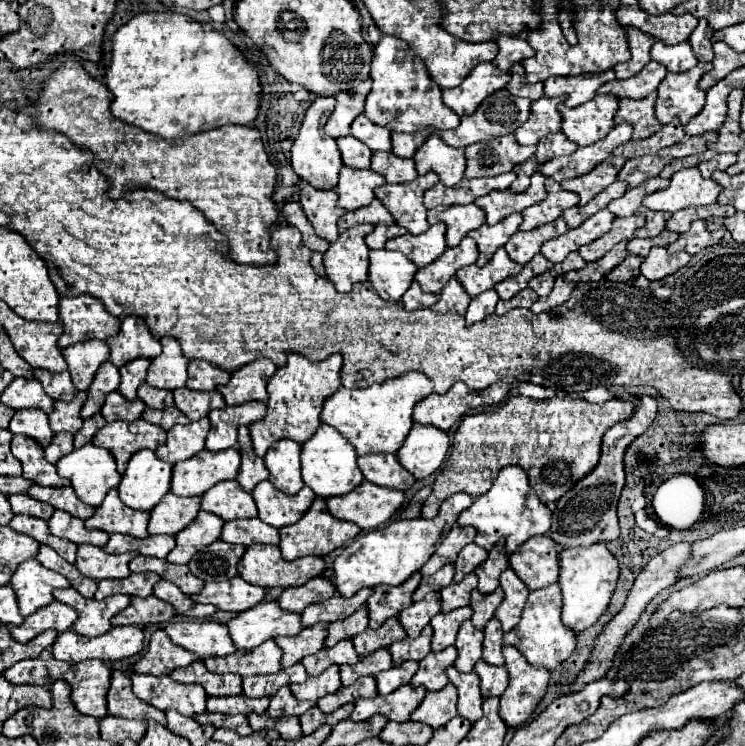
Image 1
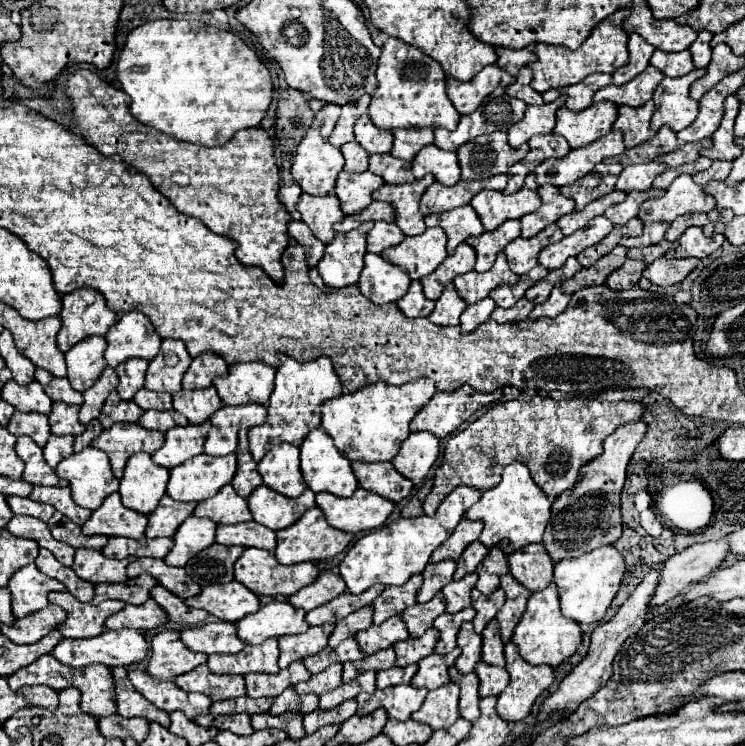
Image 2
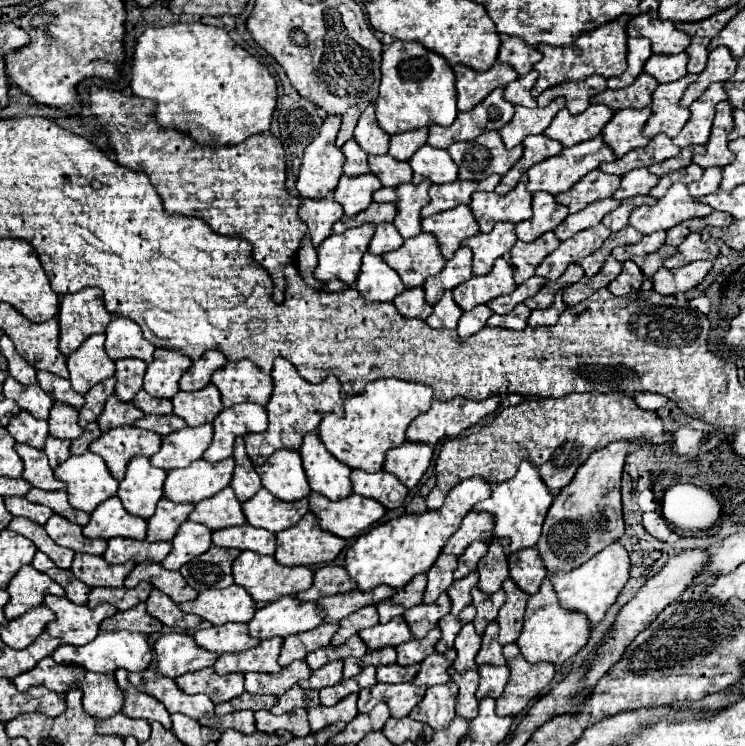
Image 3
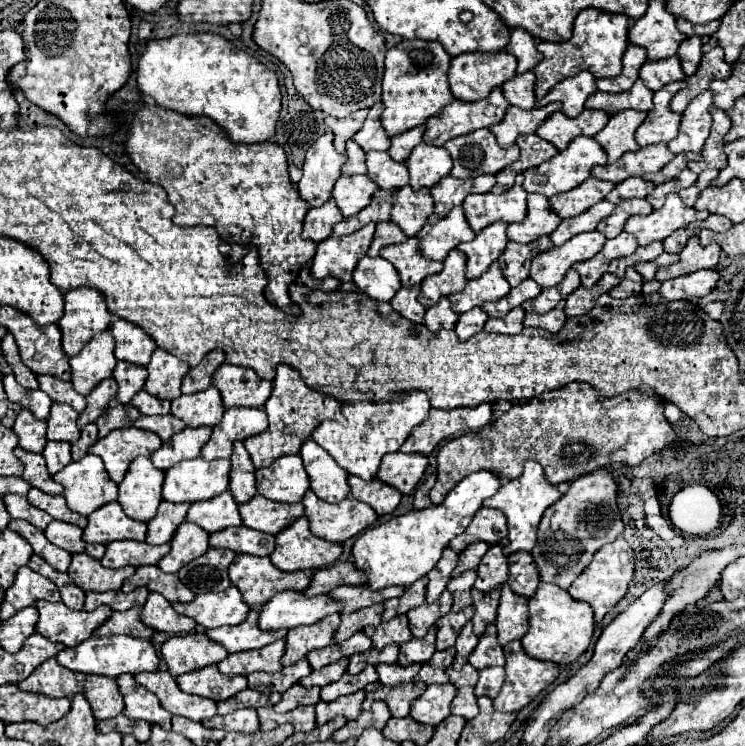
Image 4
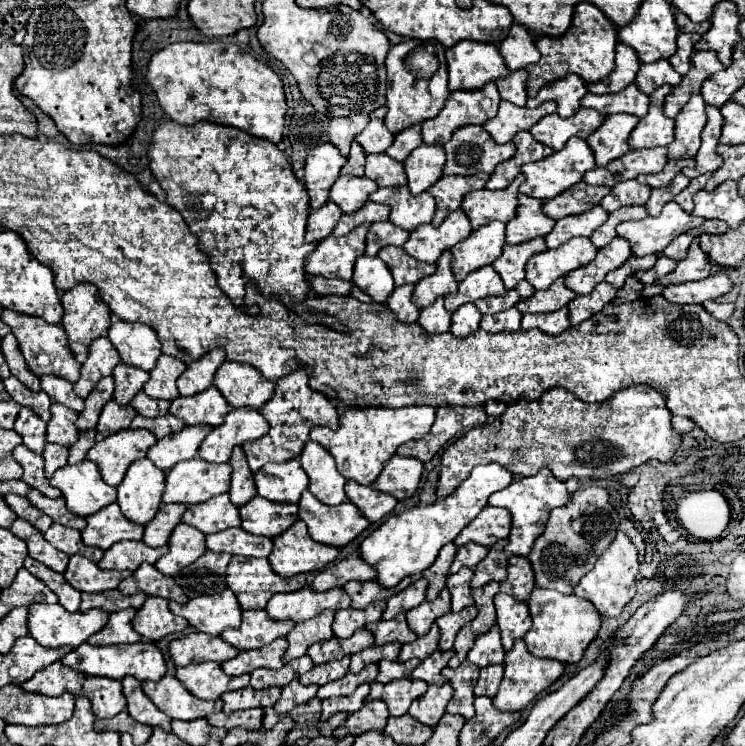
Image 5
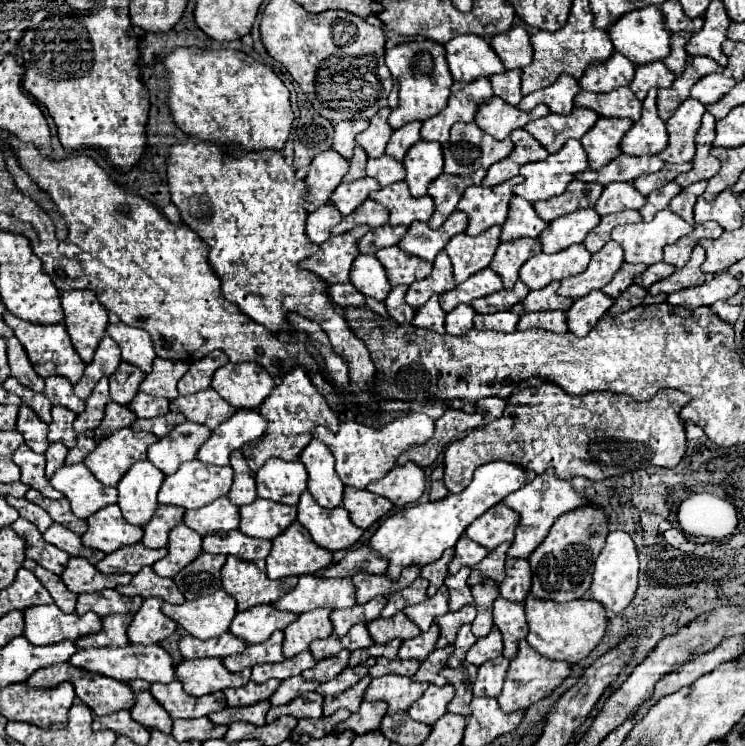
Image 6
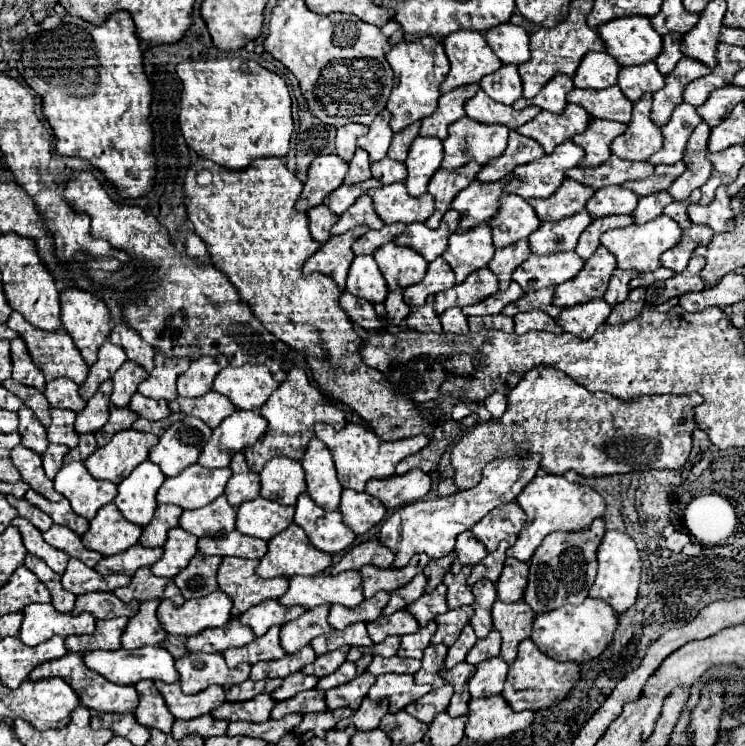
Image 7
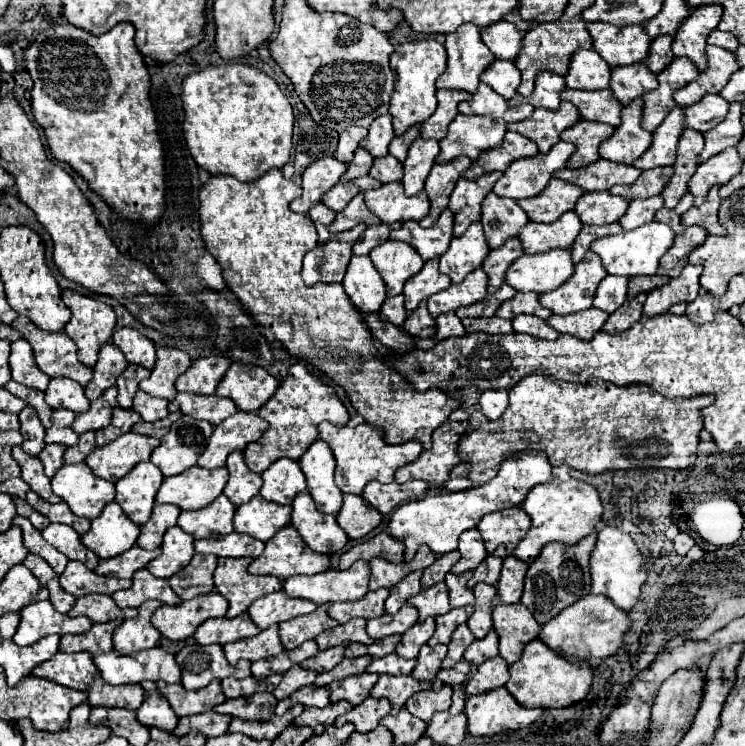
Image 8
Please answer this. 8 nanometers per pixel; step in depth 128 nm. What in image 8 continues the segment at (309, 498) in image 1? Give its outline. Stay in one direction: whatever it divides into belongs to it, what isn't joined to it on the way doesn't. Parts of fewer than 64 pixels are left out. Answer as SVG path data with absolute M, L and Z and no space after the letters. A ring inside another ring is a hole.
M254 496L250 502L236 508L234 530L258 538L270 540L278 530L290 524L290 506L280 506Z

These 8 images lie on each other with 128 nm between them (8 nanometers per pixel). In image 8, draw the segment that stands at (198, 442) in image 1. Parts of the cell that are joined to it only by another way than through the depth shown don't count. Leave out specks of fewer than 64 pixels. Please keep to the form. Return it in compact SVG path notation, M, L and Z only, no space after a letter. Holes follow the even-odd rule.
M182 416L170 426L170 432L162 438L162 444L152 452L150 462L158 466L164 476L182 474L192 468L204 452L212 428L214 426L210 422Z

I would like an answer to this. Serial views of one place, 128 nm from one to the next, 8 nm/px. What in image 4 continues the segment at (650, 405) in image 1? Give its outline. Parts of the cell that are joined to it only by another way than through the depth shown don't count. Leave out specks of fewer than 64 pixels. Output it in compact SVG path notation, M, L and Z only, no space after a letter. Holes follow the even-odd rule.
M606 470L580 476L572 482L568 492L554 502L542 516L538 526L538 546L532 548L532 558L538 566L540 580L556 584L564 590L588 568L592 556L604 546L614 542L624 530L616 506L616 484Z

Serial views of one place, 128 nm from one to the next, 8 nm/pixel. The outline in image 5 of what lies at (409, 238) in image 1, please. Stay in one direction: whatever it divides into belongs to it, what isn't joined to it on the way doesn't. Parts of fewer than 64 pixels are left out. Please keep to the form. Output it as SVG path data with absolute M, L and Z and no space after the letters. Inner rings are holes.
M384 246L378 252L378 258L382 258L386 262L386 266L390 268L396 286L402 286L402 284L408 284L408 282L416 284L420 278L436 272L436 264L418 262L412 256L404 254L404 250L398 248L398 246Z

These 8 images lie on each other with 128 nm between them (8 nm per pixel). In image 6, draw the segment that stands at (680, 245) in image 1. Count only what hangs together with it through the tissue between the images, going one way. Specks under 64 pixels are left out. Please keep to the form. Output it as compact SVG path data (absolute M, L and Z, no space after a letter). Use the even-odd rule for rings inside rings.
M696 246L694 252L692 252L690 262L684 268L676 270L672 276L668 276L668 278L652 284L648 288L648 294L654 294L654 296L656 294L672 294L672 292L678 292L682 288L692 288L692 286L704 284L706 282L706 276L700 270L702 262L704 262L704 248L702 246Z

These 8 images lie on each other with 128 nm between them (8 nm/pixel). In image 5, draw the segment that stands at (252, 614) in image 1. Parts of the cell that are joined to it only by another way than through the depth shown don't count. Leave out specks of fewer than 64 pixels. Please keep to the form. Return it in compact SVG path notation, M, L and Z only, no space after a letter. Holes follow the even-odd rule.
M304 586L296 592L282 592L270 598L266 612L274 616L274 620L308 620L310 616L318 616L324 610L340 610L350 608L350 596L344 588L332 588L326 592L316 592L310 586Z

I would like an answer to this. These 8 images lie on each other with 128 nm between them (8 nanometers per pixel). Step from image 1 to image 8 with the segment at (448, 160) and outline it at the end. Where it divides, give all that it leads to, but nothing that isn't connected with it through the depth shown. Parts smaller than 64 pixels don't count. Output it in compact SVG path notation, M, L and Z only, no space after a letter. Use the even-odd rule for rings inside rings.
M416 138L408 150L408 158L404 160L404 190L406 194L418 194L424 190L424 180L428 178L428 172L434 164L434 158L438 156L438 140L424 140Z

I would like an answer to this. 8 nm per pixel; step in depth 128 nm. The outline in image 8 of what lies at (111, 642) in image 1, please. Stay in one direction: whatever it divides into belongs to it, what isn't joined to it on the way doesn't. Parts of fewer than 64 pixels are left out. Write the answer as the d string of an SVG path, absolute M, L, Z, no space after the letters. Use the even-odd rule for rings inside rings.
M160 646L128 656L112 650L94 656L94 662L108 684L138 684L144 680L180 682L180 666L174 656Z

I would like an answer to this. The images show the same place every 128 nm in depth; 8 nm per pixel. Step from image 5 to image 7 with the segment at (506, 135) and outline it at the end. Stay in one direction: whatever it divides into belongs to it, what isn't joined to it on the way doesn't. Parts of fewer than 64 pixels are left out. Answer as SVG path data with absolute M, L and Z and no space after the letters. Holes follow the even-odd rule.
M478 90L474 98L468 100L468 104L464 104L466 116L484 124L504 124L508 128L518 128L526 122L530 122L540 110L536 110L534 106L528 106L524 110L514 110L512 106L500 104L496 100L492 100L484 90Z

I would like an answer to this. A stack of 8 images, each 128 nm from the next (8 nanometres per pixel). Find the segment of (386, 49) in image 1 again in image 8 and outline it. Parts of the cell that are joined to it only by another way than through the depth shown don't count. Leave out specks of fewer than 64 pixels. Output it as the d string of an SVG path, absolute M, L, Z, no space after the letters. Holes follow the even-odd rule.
M434 38L398 44L390 56L390 66L396 72L396 84L394 84L394 94L392 94L392 102L390 102L392 128L394 128L394 134L400 136L410 126L422 124L434 114L434 110L436 110L434 82L446 70L446 50Z

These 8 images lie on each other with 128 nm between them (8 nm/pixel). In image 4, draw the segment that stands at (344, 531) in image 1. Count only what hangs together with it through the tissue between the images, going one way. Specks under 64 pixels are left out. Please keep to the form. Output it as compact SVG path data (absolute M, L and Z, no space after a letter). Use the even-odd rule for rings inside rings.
M302 516L276 534L276 548L270 554L270 560L284 572L316 570L336 562L340 554L342 546L314 536L308 528L308 520Z

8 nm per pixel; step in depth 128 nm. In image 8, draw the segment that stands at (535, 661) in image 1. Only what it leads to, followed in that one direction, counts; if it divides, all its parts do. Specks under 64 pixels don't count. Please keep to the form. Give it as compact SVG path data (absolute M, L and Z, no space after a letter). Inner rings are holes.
M588 594L576 604L564 608L554 620L542 626L540 640L552 650L562 654L566 660L590 660L590 658L608 658L618 652L622 646L624 634L630 630L632 622L628 612L620 610L612 600L596 594Z

